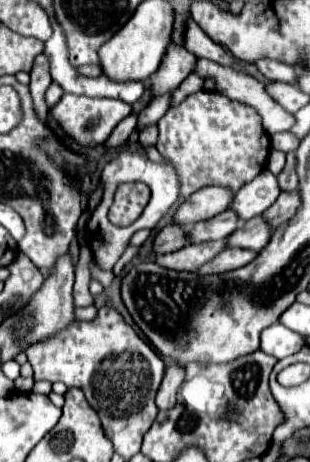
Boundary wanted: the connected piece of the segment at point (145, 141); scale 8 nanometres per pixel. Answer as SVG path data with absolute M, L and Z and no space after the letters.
M150 126L150 128L144 128L140 132L140 144L142 148L148 148L148 146L154 146L158 140L158 128L156 126Z

